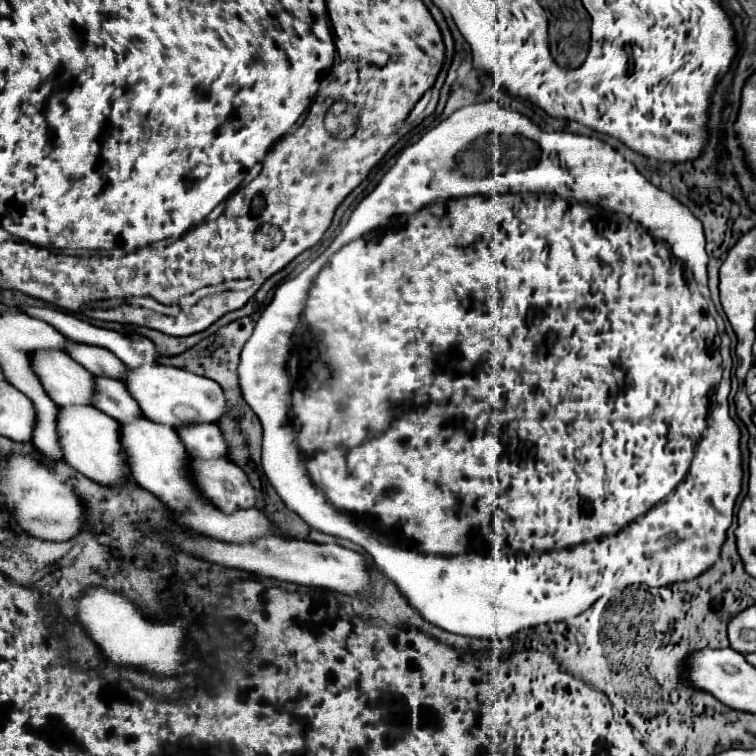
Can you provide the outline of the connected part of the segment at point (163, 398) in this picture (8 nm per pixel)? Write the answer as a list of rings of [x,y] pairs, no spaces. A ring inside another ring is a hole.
[[[153,364],[143,368],[129,368],[129,382],[125,382],[125,386],[129,386],[133,398],[141,402],[141,410],[145,410],[149,420],[171,426],[175,430],[197,422],[215,424],[227,410],[227,398],[217,382],[173,366]]]

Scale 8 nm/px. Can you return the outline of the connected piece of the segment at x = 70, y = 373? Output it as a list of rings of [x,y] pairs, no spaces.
[[[37,354],[37,358],[33,358],[33,366],[37,366],[37,374],[41,374],[45,392],[53,398],[53,402],[59,406],[93,406],[95,376],[69,354]]]

